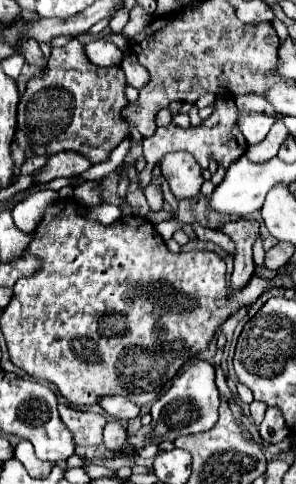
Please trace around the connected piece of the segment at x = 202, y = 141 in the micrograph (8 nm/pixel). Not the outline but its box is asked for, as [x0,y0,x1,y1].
[144,96,248,170]

